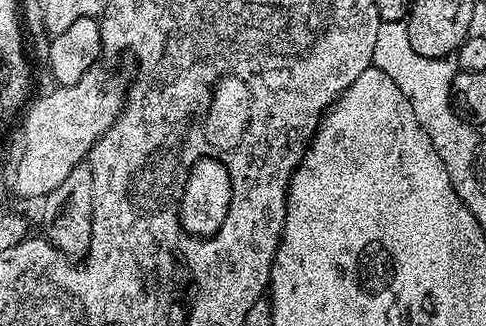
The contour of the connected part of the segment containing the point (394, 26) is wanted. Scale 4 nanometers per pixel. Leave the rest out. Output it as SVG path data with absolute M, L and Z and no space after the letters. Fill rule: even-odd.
M405 20L380 22L377 41L374 43L372 64L386 75L390 75L394 83L401 88L406 99L410 100L413 109L416 105L446 105L451 102L452 81L460 70L455 56L430 58L415 52L408 41ZM404 73L412 77L412 85L408 85L408 77L404 77ZM408 89L412 89L412 93L408 93Z

